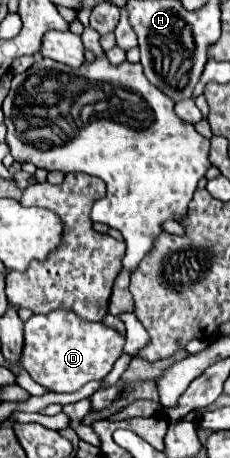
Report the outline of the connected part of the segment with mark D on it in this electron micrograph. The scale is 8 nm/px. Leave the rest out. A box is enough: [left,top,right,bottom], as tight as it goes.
[20,310,126,392]

